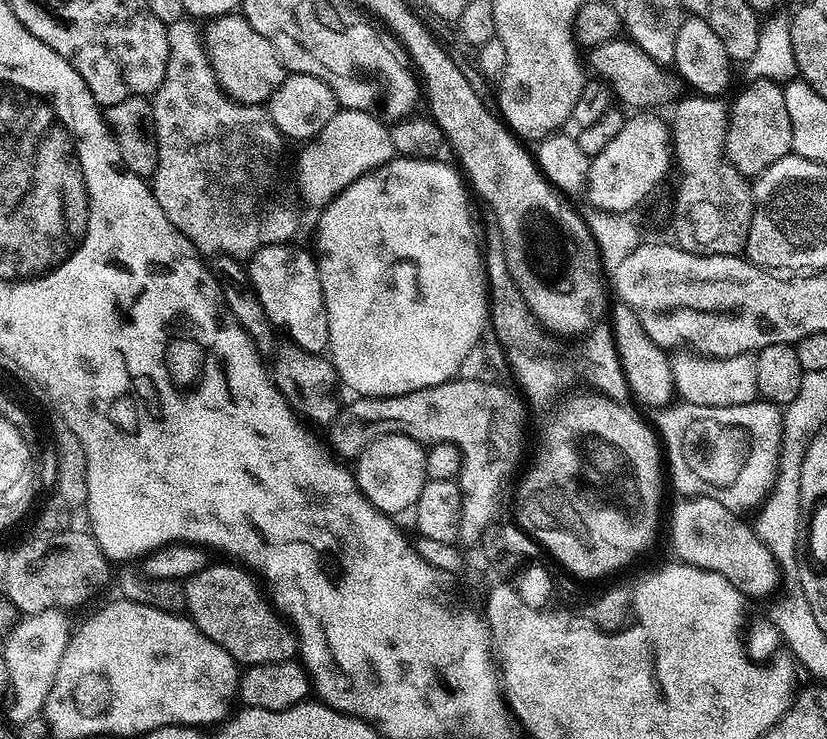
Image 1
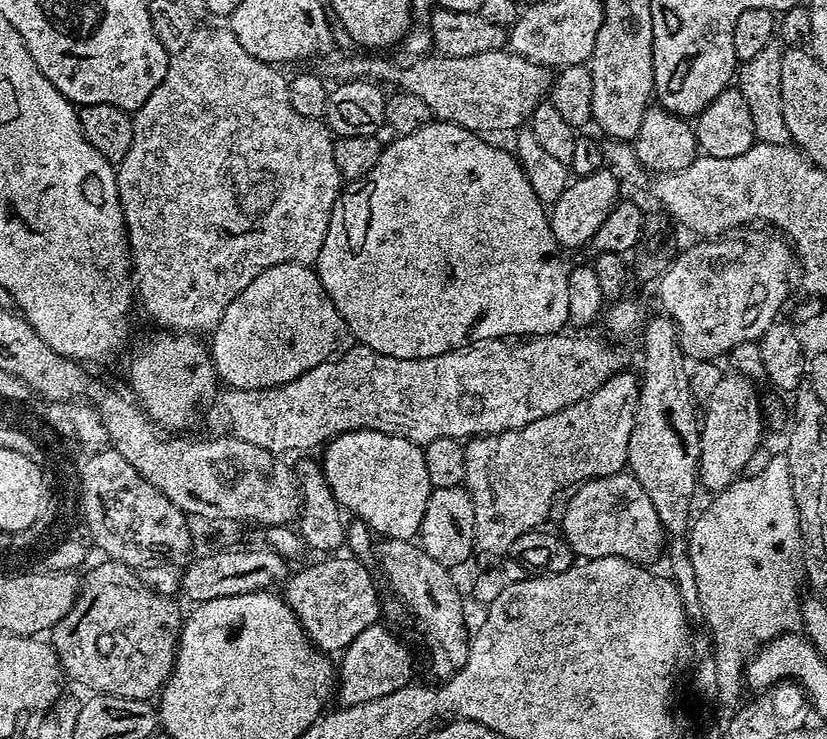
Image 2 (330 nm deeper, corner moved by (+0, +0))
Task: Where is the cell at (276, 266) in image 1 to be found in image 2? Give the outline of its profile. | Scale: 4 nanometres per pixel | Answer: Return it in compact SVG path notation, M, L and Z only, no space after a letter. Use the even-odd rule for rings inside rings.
M279 264L262 270L262 274L226 306L220 325L210 339L212 366L228 388L273 388L285 384L306 374L306 370L314 370L314 366L322 362L336 359L354 344L342 314L338 314L334 302L326 294L319 275L307 264Z

